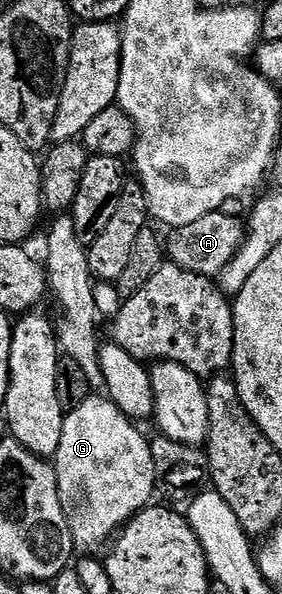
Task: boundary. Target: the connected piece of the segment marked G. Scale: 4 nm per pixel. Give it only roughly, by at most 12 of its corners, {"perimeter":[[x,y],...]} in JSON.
{"perimeter":[[109,397],[52,460],[74,546],[101,552],[156,495],[151,440]]}

